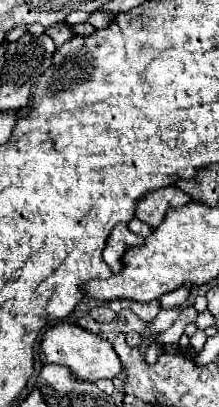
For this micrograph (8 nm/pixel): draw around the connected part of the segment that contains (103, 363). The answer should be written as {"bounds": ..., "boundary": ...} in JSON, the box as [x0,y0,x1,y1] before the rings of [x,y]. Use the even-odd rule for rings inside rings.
{"bounds":[41,321,121,383],"boundary":[[[61,321],[45,331],[41,341],[41,361],[63,365],[71,369],[75,379],[83,379],[89,383],[95,383],[97,379],[115,379],[121,373],[121,361],[113,345],[69,321]]]}

